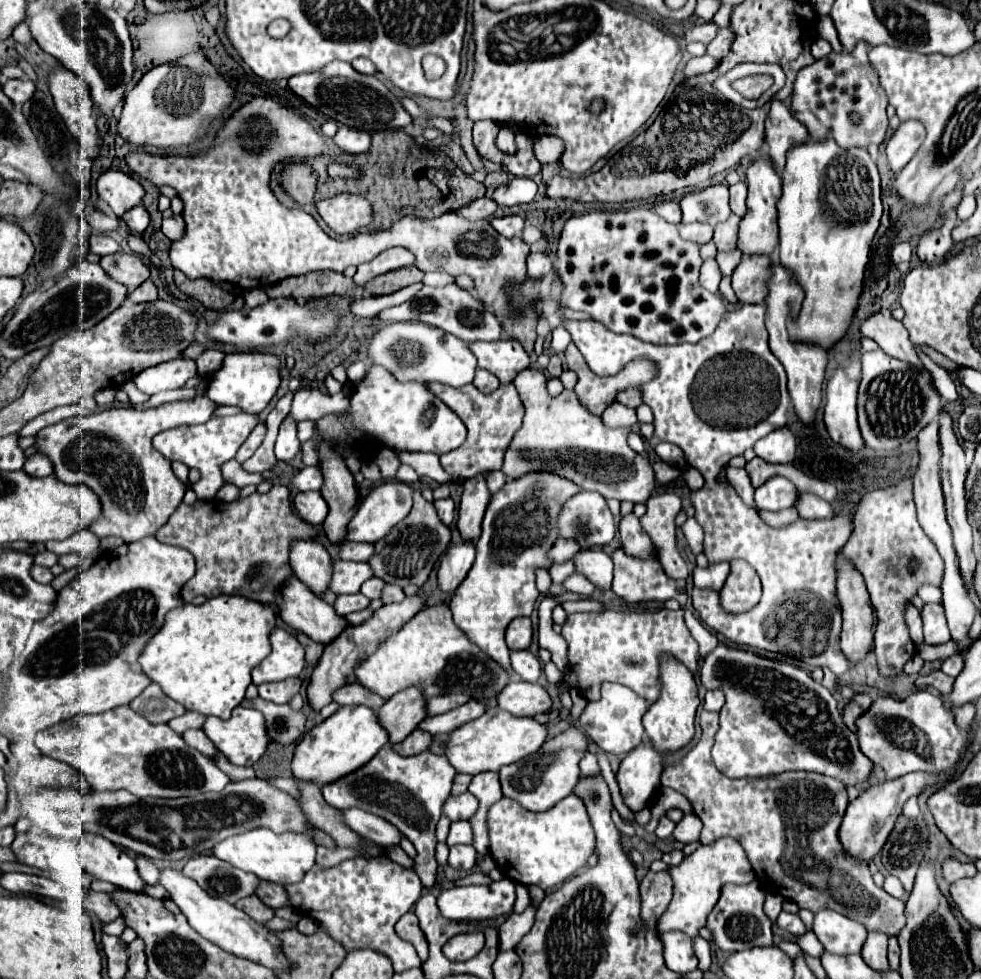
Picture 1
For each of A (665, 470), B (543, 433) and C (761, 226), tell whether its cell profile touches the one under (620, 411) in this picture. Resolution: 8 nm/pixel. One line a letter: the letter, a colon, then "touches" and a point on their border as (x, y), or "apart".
A: apart
B: touches (612, 425)
C: apart

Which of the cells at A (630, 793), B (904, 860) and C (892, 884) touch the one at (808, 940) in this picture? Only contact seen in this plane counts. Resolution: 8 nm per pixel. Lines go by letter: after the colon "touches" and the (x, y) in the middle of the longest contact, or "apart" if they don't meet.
A: apart
B: apart
C: apart

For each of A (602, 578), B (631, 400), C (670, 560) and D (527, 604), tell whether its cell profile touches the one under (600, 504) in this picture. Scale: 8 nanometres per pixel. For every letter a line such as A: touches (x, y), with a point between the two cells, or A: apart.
A: touches (593, 548)
B: apart
C: apart
D: touches (559, 512)

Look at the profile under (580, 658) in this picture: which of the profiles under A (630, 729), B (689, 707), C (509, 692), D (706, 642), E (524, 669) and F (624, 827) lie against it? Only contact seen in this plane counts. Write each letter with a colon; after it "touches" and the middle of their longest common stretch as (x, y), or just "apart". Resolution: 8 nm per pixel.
A: touches (621, 685)
B: touches (658, 671)
C: apart
D: touches (691, 633)
E: apart
F: apart

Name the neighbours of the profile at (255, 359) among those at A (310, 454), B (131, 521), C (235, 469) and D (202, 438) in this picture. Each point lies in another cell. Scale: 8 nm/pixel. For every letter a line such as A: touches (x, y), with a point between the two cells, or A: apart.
A: apart
B: touches (211, 400)
C: apart
D: touches (249, 413)

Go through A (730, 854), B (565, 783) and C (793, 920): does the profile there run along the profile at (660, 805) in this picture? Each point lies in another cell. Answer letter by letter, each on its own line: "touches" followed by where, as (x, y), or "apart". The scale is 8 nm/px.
A: apart
B: apart
C: apart

